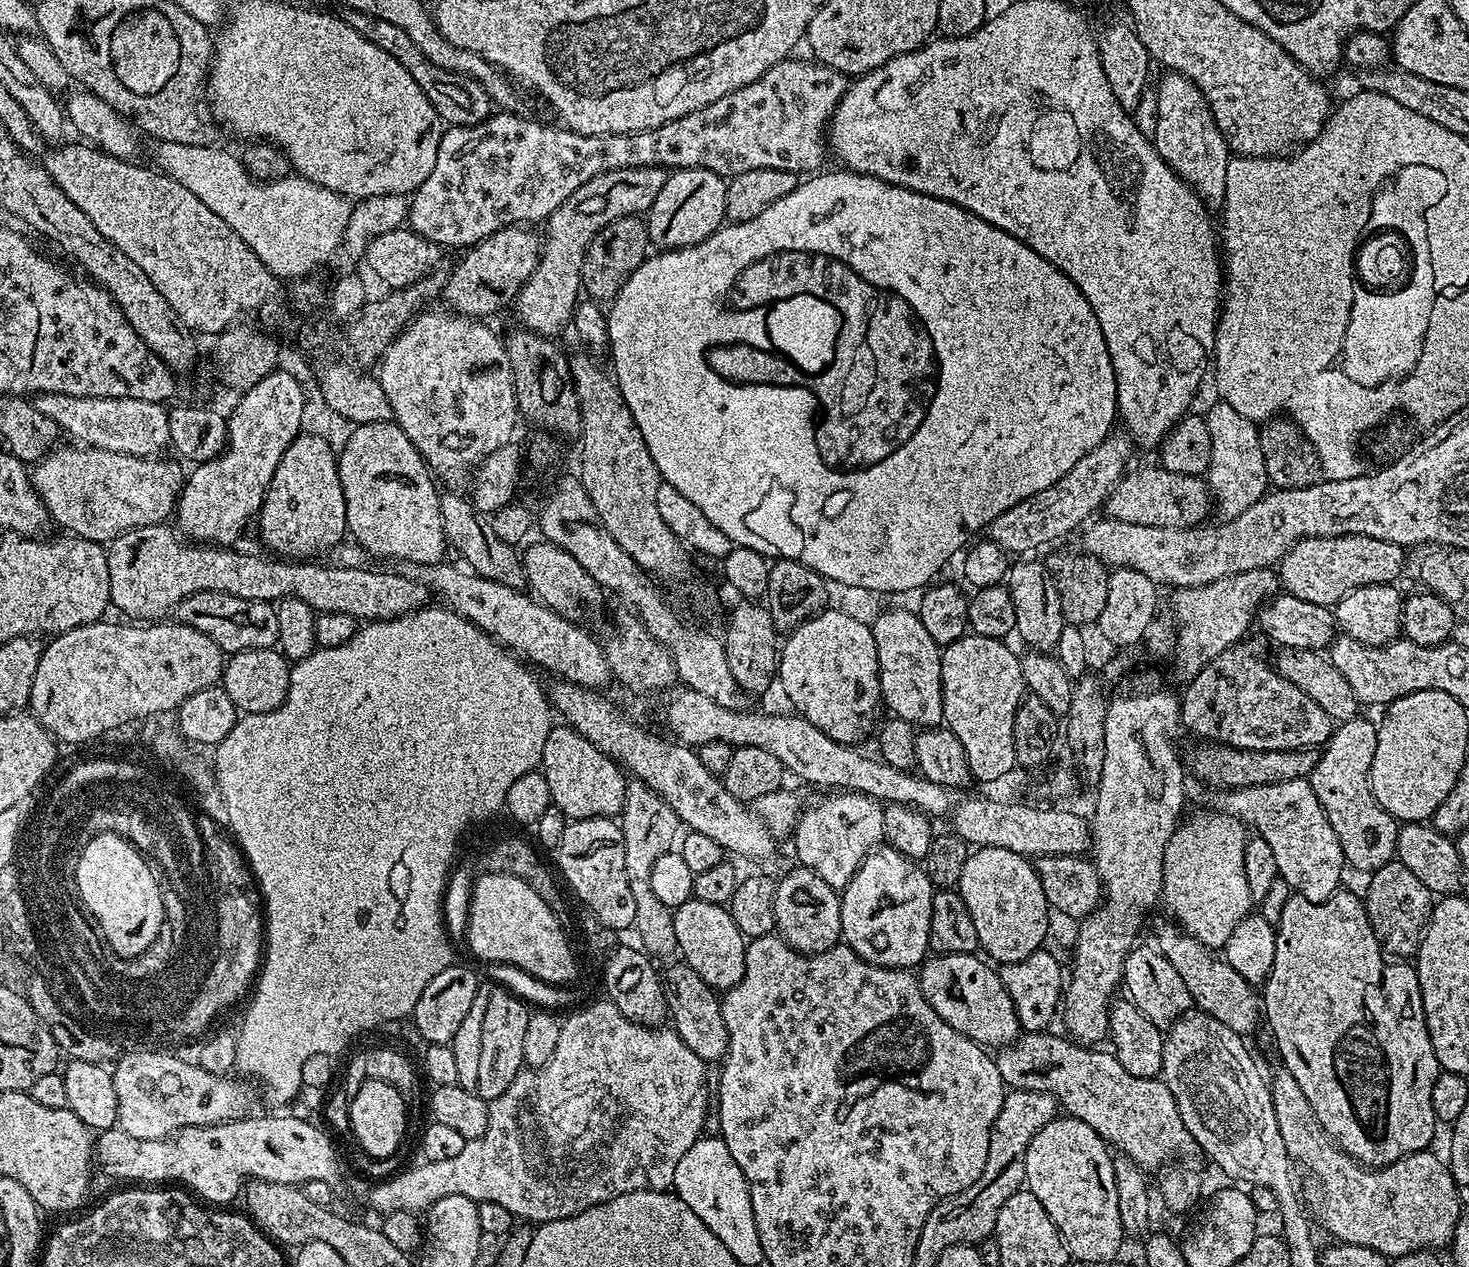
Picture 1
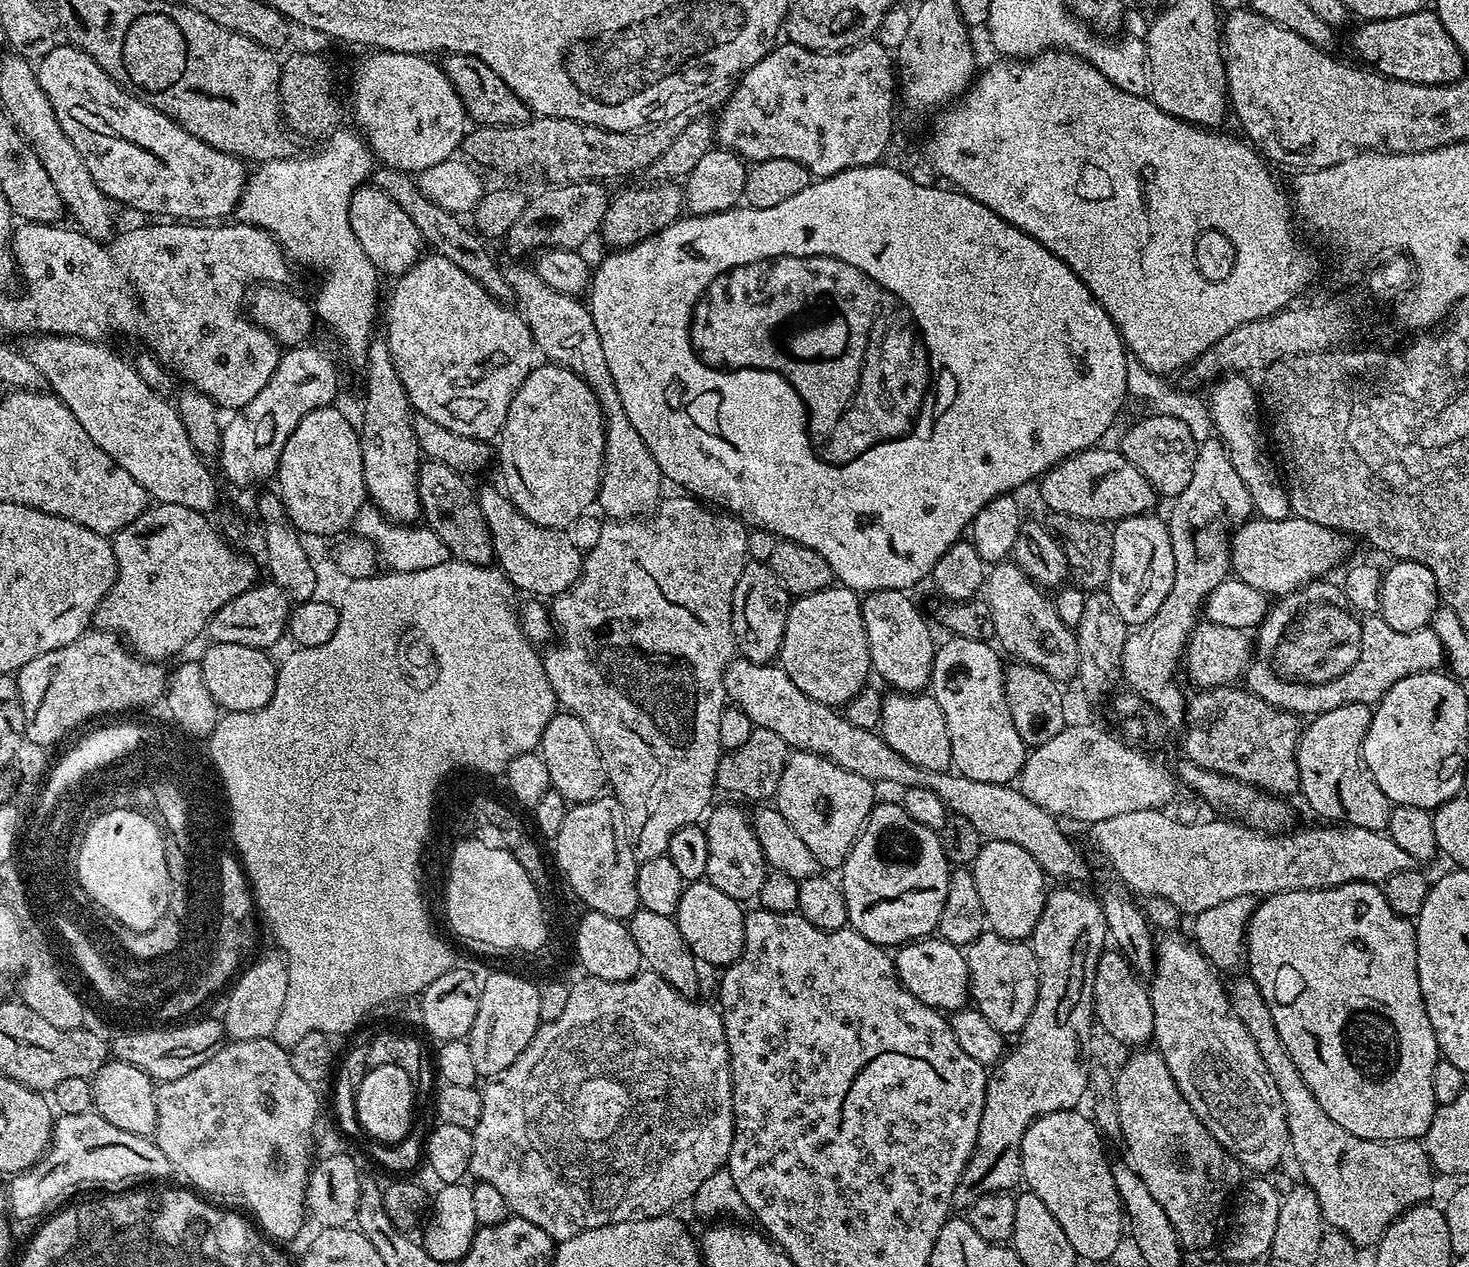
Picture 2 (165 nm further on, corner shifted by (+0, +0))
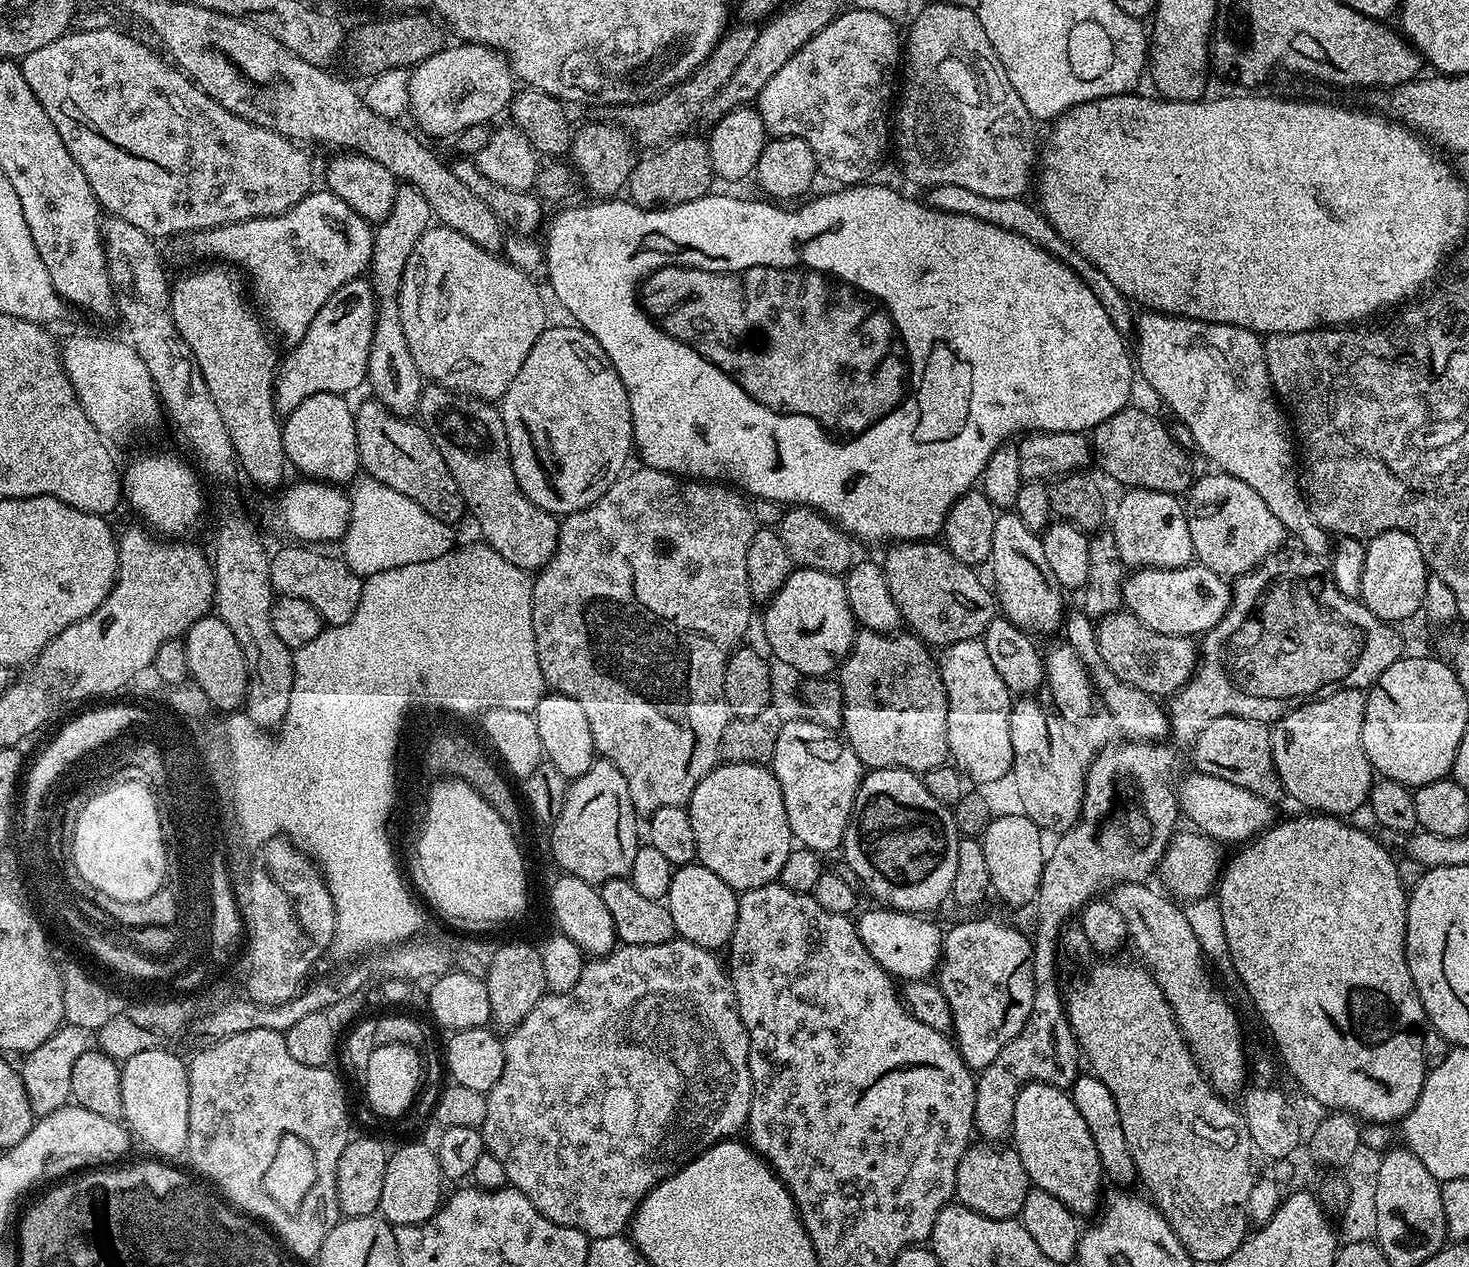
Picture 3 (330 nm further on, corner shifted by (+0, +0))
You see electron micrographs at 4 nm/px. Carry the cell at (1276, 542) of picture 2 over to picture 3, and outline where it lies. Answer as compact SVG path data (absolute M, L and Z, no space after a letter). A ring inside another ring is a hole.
M1212 470L1209 476L1195 481L1186 500L1190 542L1195 559L1214 574L1225 578L1244 576L1259 566L1267 556L1281 551L1280 544L1286 539L1282 522L1266 510L1266 502L1250 490L1246 482L1228 476L1225 472Z

